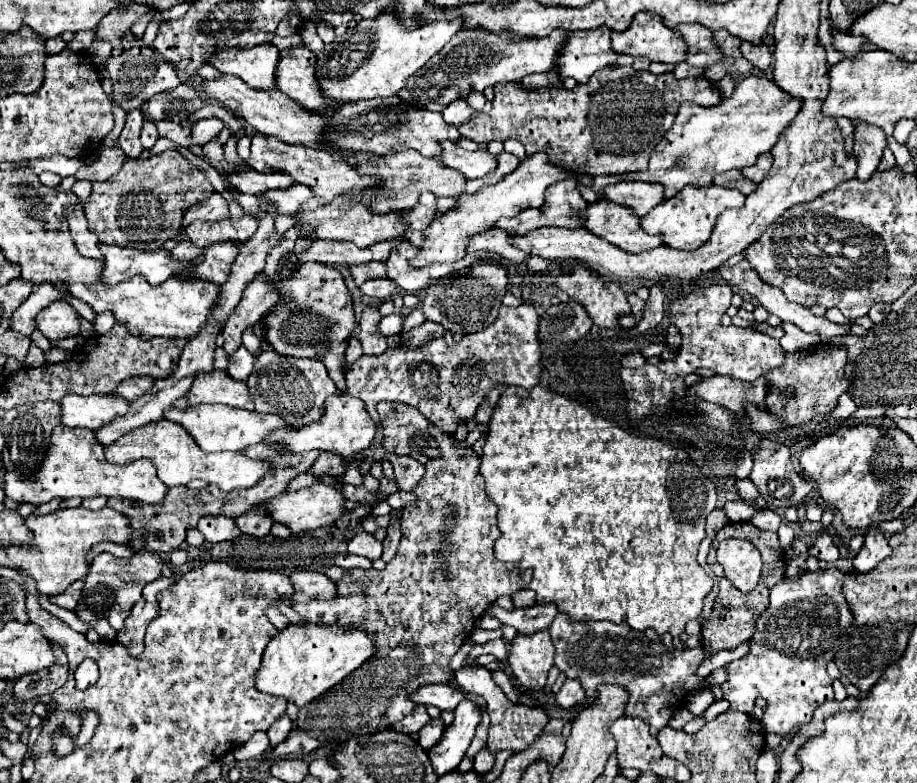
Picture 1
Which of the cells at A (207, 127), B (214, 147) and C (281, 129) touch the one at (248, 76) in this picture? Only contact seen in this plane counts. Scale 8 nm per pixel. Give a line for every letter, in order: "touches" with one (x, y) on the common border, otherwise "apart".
A: apart
B: apart
C: touches (248, 84)

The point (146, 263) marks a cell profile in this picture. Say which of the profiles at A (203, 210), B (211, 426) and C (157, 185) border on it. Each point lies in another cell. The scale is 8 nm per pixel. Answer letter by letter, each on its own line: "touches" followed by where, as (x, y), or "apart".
A: apart
B: apart
C: touches (130, 248)

